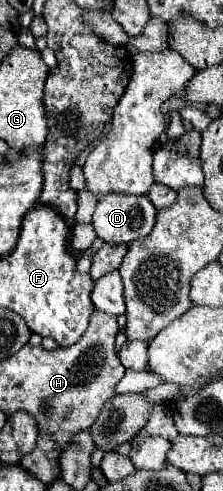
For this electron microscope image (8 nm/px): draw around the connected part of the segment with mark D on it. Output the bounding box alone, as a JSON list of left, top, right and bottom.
[93,194,157,246]

